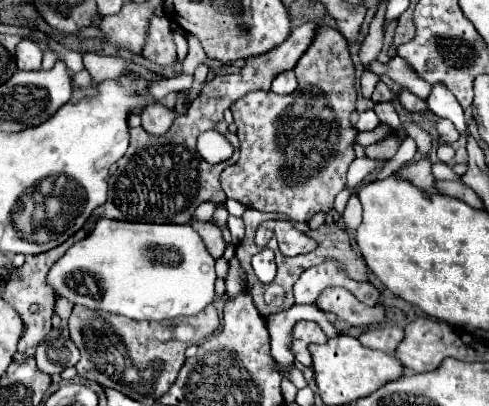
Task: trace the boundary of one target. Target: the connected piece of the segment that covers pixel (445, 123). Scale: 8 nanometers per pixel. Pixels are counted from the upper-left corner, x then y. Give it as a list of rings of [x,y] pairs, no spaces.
[[[448,119],[436,121],[436,131],[438,131],[438,137],[440,137],[442,143],[454,143],[460,137],[460,133],[456,131],[456,127]]]

